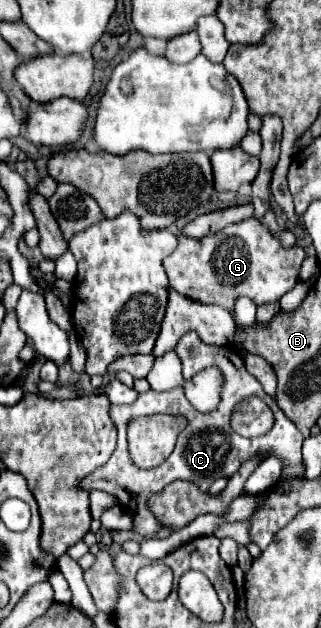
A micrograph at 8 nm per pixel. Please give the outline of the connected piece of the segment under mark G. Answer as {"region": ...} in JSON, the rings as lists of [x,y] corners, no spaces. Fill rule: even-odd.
{"region":[[[248,218],[200,240],[180,234],[176,250],[162,264],[170,286],[182,296],[204,304],[220,304],[230,310],[238,296],[248,296],[256,304],[280,300],[296,286],[304,258],[304,248],[298,244],[284,248],[258,218]]]}

